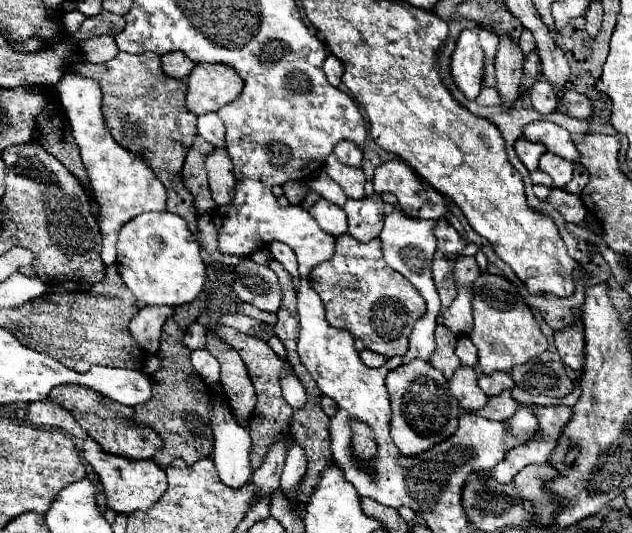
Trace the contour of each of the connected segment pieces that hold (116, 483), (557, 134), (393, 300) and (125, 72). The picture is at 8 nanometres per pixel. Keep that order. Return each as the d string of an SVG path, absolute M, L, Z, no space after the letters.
M90 436L82 442L82 456L84 460L94 468L102 482L106 506L114 512L134 512L134 510L146 510L152 506L166 488L166 474L162 468L156 466L154 460L130 460L120 458L114 454L106 454Z
M532 122L532 124L524 126L522 138L530 140L530 142L540 142L552 154L558 154L566 160L572 160L572 162L580 160L580 154L570 138L570 132L554 122Z
M350 234L336 238L332 260L318 264L310 272L310 284L324 302L330 326L348 330L354 338L362 340L368 350L386 358L402 356L408 350L414 324L426 312L424 298L420 298L418 290L384 262L378 238L370 242L358 242Z
M74 52L70 56L68 68L80 72L82 76L90 76L100 82L104 92L104 118L112 132L112 136L128 150L142 154L152 170L156 172L158 180L168 190L168 212L174 212L188 220L192 234L198 232L196 228L196 210L192 206L192 196L184 188L180 180L180 170L188 148L196 138L196 116L190 114L184 106L186 84L184 80L168 78L160 68L160 58L152 52L144 52L140 56L118 52L112 60L104 64L86 62L82 52Z

